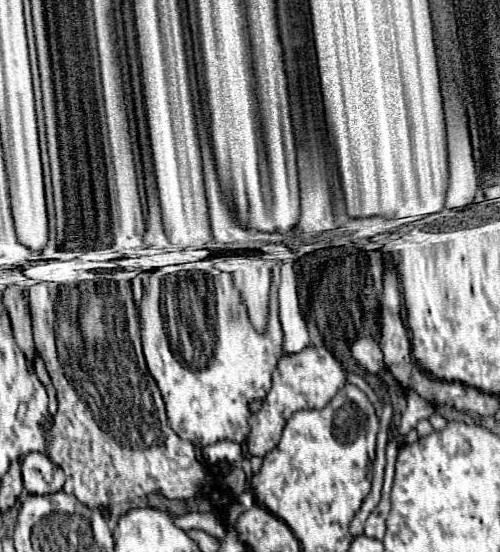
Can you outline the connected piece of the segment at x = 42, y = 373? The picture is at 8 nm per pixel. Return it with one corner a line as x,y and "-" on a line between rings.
36,359
36,361
34,361
34,369
36,369
36,375
38,375
40,383
42,383
42,385
46,387
46,391
48,391
50,415
54,417
54,415
56,415
56,393
54,393
54,387
52,387
52,383
50,383
50,377
48,377
48,373
46,373
46,367
44,367
44,363
42,363
40,359

